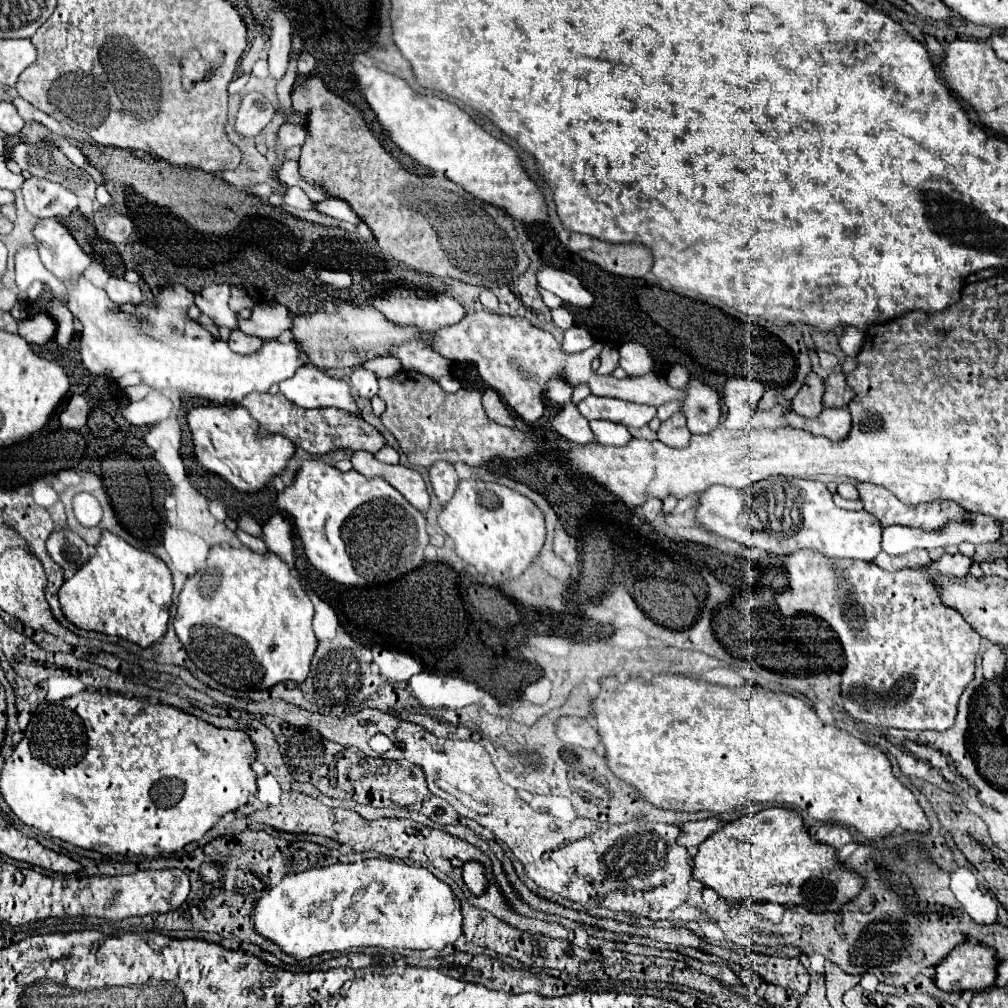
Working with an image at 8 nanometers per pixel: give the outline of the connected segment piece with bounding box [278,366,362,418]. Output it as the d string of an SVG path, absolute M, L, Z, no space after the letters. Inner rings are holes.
M302 366L294 372L292 378L280 382L280 392L302 408L326 408L334 406L352 416L362 416L360 408L350 394L350 386L344 380L328 376L316 366Z

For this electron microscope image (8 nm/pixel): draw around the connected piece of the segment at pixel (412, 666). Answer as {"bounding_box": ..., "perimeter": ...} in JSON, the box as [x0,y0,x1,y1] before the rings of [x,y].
{"bounding_box":[372,646,422,682],"perimeter":[[[384,646],[372,648],[372,654],[374,654],[374,662],[380,666],[382,676],[386,676],[390,682],[406,682],[410,676],[422,670],[422,664],[410,654],[394,652]]]}

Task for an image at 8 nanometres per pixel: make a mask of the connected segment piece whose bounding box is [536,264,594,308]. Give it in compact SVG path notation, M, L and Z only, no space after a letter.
M548 264L538 268L536 280L544 290L556 294L564 304L588 308L594 300L592 294L580 284L580 280L576 276L572 276L570 272L564 272L564 270L556 270Z

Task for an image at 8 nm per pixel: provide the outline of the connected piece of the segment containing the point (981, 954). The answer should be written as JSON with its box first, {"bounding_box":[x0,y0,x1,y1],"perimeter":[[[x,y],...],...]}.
{"bounding_box":[934,944,996,992],"perimeter":[[[960,944],[936,964],[934,984],[944,992],[982,992],[996,980],[994,952],[982,944]]]}

